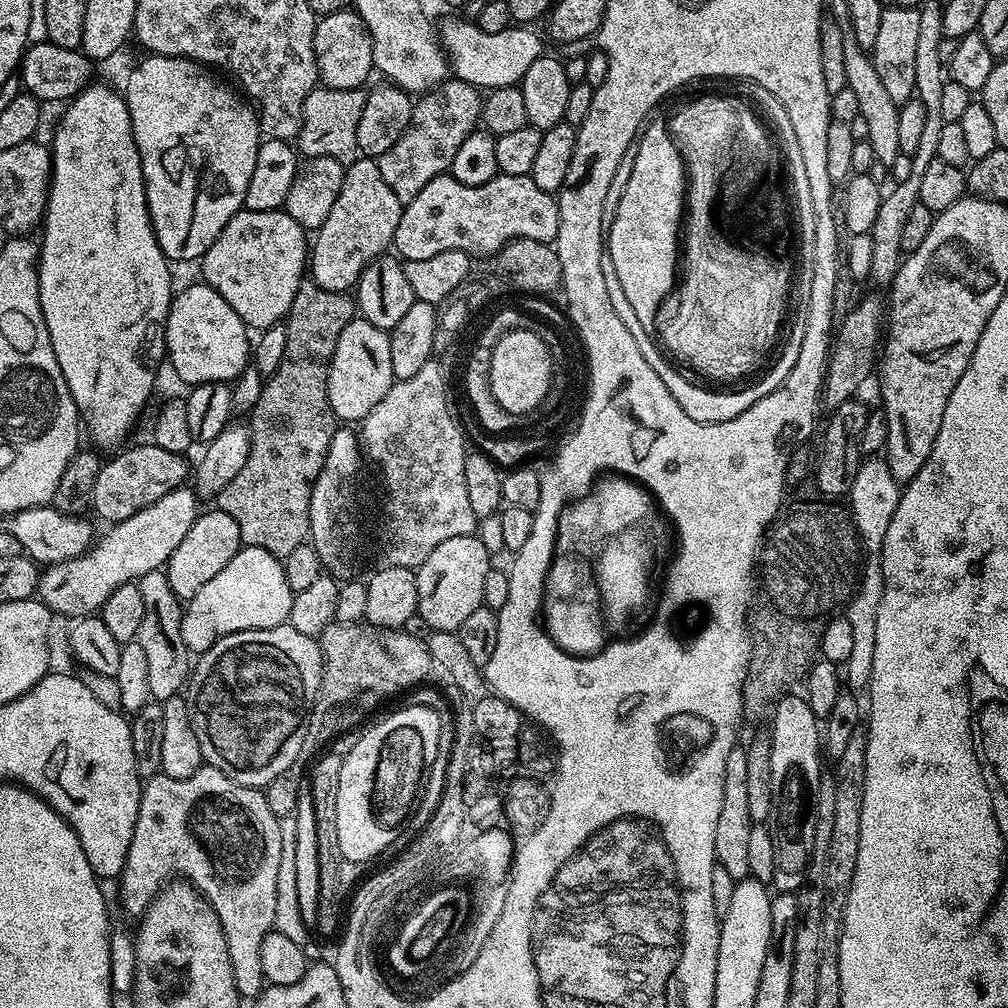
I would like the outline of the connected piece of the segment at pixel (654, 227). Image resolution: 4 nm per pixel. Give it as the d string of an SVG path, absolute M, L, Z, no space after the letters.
M655 118L643 125L638 136L638 154L626 190L618 201L618 214L606 238L606 251L614 258L614 271L634 315L650 333L655 333L660 306L678 284L678 261L682 256L682 221L686 216L684 159L672 140L667 123Z

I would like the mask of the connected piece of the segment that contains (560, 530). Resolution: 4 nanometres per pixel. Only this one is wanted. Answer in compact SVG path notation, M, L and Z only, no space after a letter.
M604 474L597 479L591 490L580 497L579 500L572 501L565 507L561 517L556 521L556 550L552 558L552 564L548 567L548 576L544 579L544 599L542 601L542 624L546 629L552 641L566 653L578 657L595 656L597 652L601 652L609 643L608 628L604 625L604 612L600 609L600 591L604 588L604 568L624 568L624 608L620 608L616 612L616 616L620 620L628 620L644 603L648 600L648 587L652 584L652 579L656 576L656 571L660 568L660 559L664 556L664 543L668 540L668 532L664 529L666 525L665 517L662 515L661 509L658 507L653 495L644 487L643 484L637 484L635 480L619 474Z

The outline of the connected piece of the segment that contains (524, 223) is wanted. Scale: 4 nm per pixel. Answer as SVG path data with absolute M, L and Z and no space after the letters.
M445 174L434 178L418 198L403 205L394 248L404 260L434 258L442 250L462 250L473 258L491 258L503 244L518 238L534 238L543 244L555 241L559 221L557 197L538 190L531 176L497 174L482 186L466 186Z

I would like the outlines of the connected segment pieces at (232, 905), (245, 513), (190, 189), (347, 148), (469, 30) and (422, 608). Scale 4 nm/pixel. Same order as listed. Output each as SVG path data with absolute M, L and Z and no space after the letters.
M202 766L190 778L170 778L163 774L147 777L143 781L140 790L140 805L138 806L138 818L134 822L134 834L130 838L130 850L126 854L124 869L120 871L118 883L120 883L120 892L124 895L124 912L133 918L143 916L144 911L152 904L152 899L160 893L160 889L165 884L175 881L177 877L183 878L187 883L192 884L207 900L214 906L218 918L222 922L222 930L226 934L226 946L230 954L230 966L234 970L234 982L241 997L255 998L264 991L266 981L262 974L260 965L260 943L266 934L275 929L274 922L274 893L277 891L278 866L281 861L282 839L279 829L280 821L270 814L270 806L266 802L263 791L258 788L247 788L238 782L234 782L222 770Z
M311 282L301 283L286 317L286 350L282 353L282 362L278 362L278 370L265 379L262 394L250 413L250 458L246 458L246 466L238 470L226 490L214 497L215 507L238 522L241 545L261 548L274 557L283 558L309 539L312 488L324 468L330 442L338 427L336 415L330 406L328 371L338 338L357 312L355 299L348 292L331 292Z
M148 54L143 58L145 60L129 74L128 85L122 88L122 95L128 101L134 142L138 146L138 154L142 162L146 202L148 203L148 213L152 219L152 229L158 238L158 246L164 251L169 261L199 261L206 254L206 250L210 250L210 246L214 246L214 242L218 238L218 234L222 234L226 222L230 222L230 218L234 218L234 214L244 208L246 186L250 186L250 174L254 174L254 162L258 159L258 146L262 139L260 117L255 107L246 102L245 97L239 91L236 91L237 93L231 92L222 81L215 80L211 76L213 73L205 65L197 64L195 60L183 60L177 56L153 56Z
M317 86L306 94L306 102L302 106L300 119L300 134L298 137L298 152L301 157L325 156L334 158L339 164L345 166L353 164L358 158L358 118L362 118L362 106L366 106L368 92L364 88L351 88L350 90L334 90Z
M462 16L446 19L438 35L446 51L455 79L466 81L481 90L517 85L531 63L544 54L541 38L528 26L509 26L501 33L487 33Z
M476 534L463 536L462 538L449 538L442 542L442 546L434 546L430 558L422 562L415 569L416 581L418 582L418 606L416 611L422 618L426 618L426 626L430 626L433 632L459 633L463 620L473 610L481 608L484 602L482 585L486 582L486 574L489 570L489 557L486 547L483 546Z

